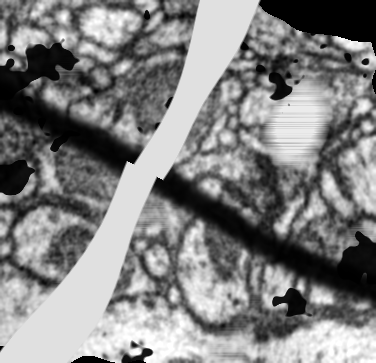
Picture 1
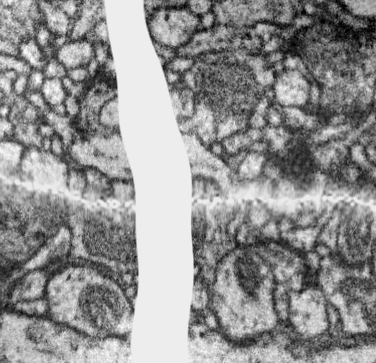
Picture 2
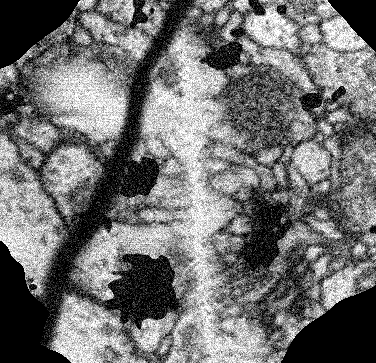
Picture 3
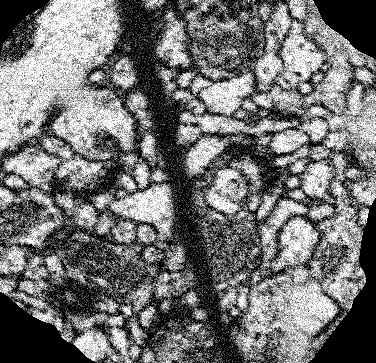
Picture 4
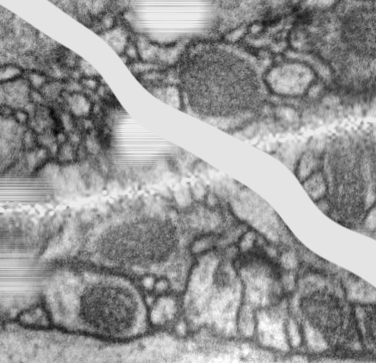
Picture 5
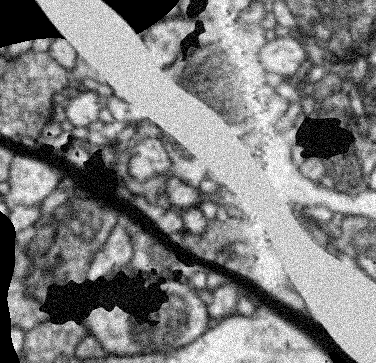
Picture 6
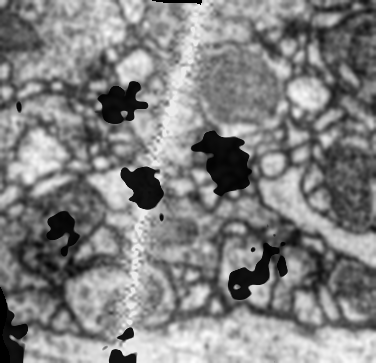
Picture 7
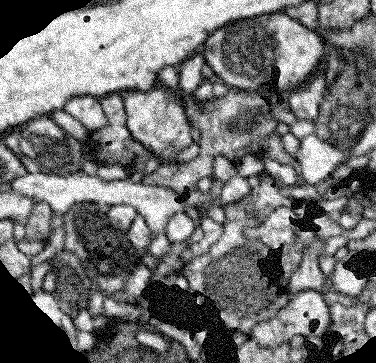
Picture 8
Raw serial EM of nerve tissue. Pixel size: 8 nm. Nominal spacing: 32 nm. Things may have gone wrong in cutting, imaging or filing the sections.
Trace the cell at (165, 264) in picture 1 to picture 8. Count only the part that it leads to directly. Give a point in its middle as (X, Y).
(189, 77)

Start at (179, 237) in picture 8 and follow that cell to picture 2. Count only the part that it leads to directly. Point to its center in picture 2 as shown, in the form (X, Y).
(251, 167)

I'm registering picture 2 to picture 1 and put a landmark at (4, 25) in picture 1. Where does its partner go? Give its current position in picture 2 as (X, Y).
(51, 40)

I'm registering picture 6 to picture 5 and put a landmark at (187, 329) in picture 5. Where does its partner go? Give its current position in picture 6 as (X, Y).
(251, 309)

